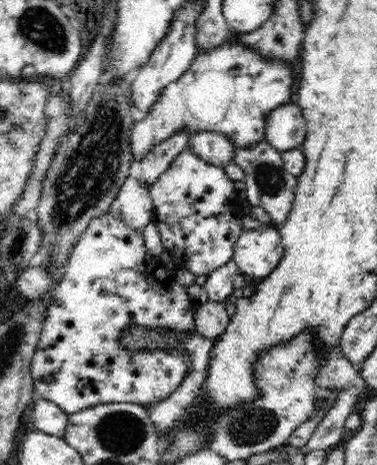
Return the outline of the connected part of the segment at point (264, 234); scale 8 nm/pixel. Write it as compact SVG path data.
M267 226L245 230L238 236L234 248L233 261L246 279L268 278L285 254L280 233Z

